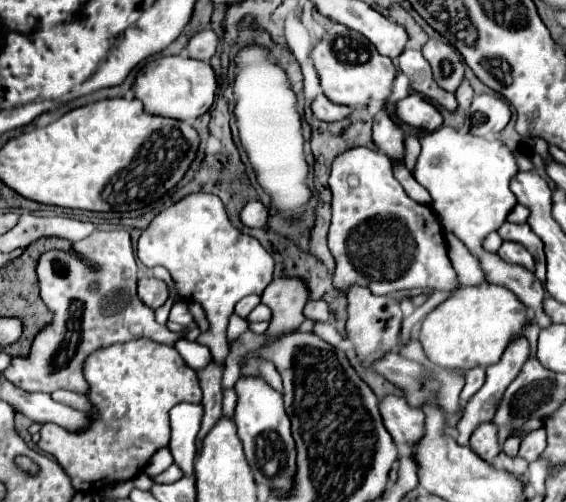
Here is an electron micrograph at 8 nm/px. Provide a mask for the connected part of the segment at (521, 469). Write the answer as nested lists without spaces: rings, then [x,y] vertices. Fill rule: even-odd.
[[[500,451],[498,457],[496,457],[496,465],[498,465],[500,469],[506,469],[506,471],[516,473],[516,475],[528,475],[528,461],[522,459],[520,455],[508,457],[504,451]]]

